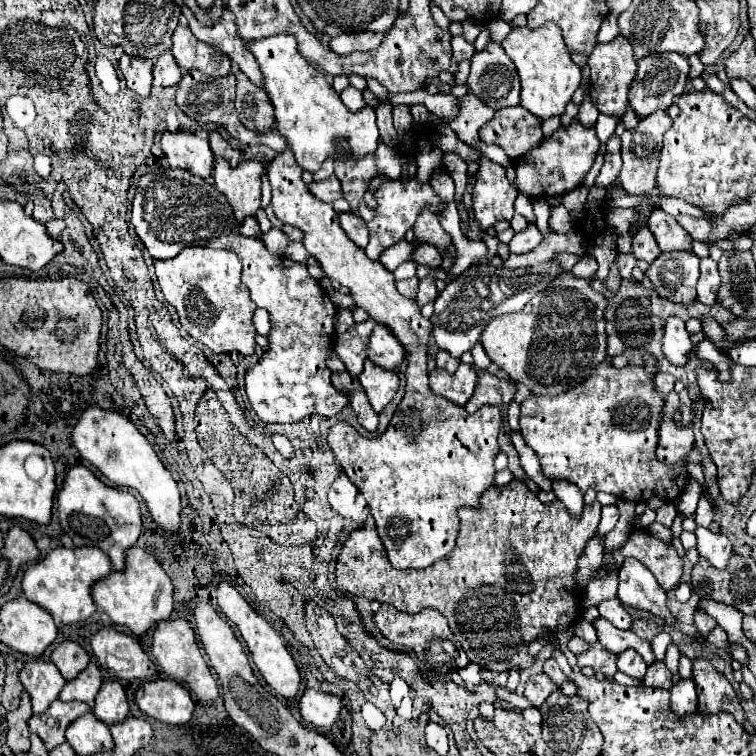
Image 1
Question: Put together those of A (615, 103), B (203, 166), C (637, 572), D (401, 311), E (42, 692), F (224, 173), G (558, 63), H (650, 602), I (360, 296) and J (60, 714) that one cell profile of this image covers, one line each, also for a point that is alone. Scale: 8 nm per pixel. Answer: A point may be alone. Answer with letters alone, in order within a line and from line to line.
A
B
C H
D I
E
F
G
J

